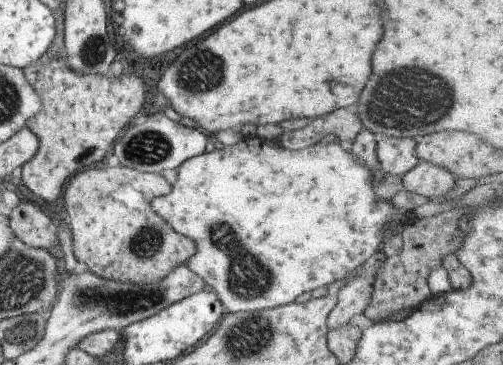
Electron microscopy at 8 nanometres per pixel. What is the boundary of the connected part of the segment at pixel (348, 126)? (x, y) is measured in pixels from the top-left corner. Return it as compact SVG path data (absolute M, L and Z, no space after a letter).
M353 108L351 110L335 110L325 117L313 119L309 126L295 132L285 132L281 136L281 146L289 150L305 148L319 142L325 134L337 136L339 146L350 152L355 136L363 129Z

